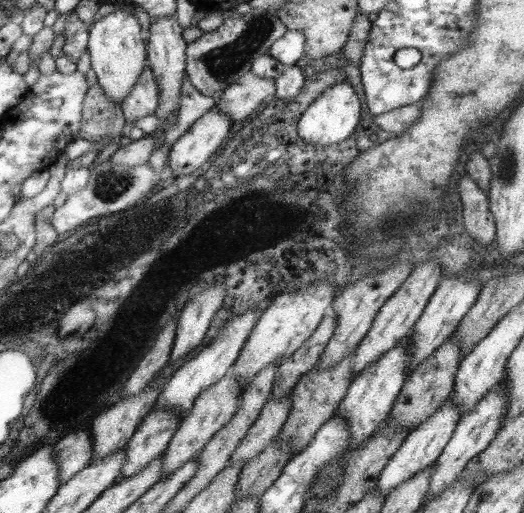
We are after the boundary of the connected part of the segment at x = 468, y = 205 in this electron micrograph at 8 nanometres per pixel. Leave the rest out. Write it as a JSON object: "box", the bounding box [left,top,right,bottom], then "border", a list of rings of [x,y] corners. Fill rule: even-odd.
{"box":[459,175,496,244],"border":[[[469,175],[459,178],[459,192],[467,234],[479,244],[493,243],[496,240],[496,224],[490,212],[487,192],[479,188]]]}

